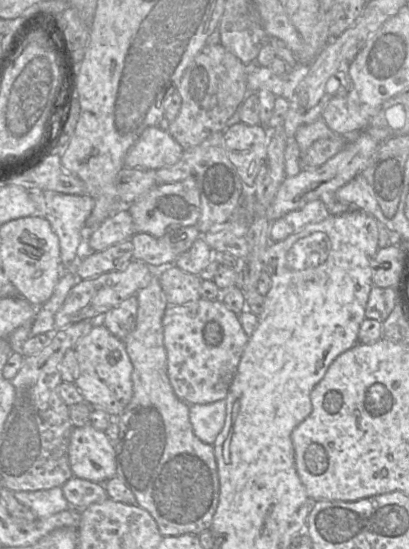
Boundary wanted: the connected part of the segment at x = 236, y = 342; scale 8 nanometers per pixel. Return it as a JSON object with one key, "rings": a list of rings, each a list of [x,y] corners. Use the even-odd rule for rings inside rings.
{"rings":[[[200,298],[195,302],[168,306],[162,324],[167,374],[175,395],[188,405],[225,399],[249,340],[239,314],[229,310],[220,299]]]}

